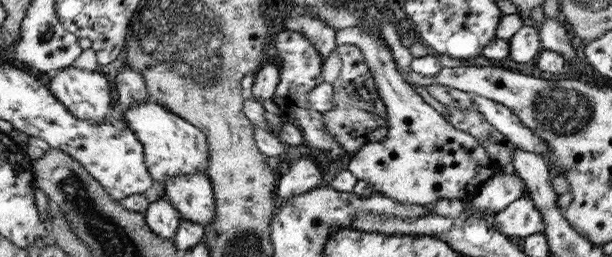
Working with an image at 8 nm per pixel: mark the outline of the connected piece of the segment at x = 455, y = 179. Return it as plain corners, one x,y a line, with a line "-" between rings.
364,17
356,25
337,31
335,43
337,46
356,45
361,48
388,115
389,134
387,137
378,143
365,144
361,147
351,157
347,170
358,180
368,181
372,188
375,188
375,192
382,193
402,204
430,206
438,199
472,199
480,190
481,185
497,170
497,165
487,150
479,145
477,139
469,133
455,129
446,120
446,116
429,106
421,95
415,92
413,85
406,82
402,72
397,69
393,54
383,36
379,36
374,31
374,27
364,21

